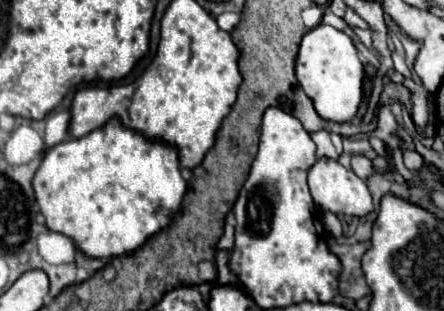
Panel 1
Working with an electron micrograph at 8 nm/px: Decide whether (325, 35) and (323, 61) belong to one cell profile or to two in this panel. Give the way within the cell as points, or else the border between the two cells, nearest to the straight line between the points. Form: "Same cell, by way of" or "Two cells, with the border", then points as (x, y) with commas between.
Same cell, by way of (318, 48)

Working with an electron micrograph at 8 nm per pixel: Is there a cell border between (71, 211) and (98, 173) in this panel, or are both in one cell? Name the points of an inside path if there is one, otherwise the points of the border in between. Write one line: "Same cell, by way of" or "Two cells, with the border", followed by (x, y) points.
Same cell, by way of (75, 195), (91, 186)

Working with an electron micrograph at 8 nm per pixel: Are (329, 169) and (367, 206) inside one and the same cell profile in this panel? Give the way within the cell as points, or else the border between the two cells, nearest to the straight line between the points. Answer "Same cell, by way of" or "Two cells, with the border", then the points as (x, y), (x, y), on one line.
Same cell, by way of (327, 177)

